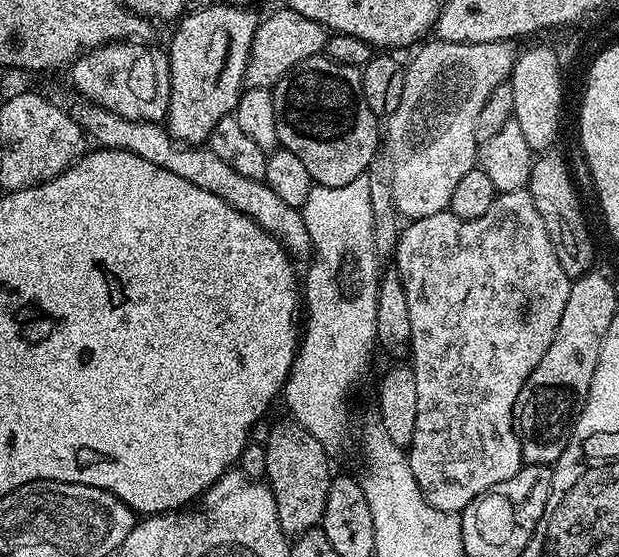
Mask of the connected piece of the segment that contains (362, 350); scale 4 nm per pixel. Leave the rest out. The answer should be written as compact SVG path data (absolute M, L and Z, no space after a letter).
M364 176L358 178L357 180L352 180L350 184L341 184L337 188L329 188L328 186L316 186L312 185L311 191L309 192L309 196L305 200L305 204L301 207L301 213L303 219L305 220L305 228L309 232L309 238L311 240L311 244L313 247L313 259L315 258L315 263L312 264L311 267L307 270L307 282L305 278L305 314L307 310L307 326L305 322L305 329L301 334L301 345L295 356L295 365L292 366L290 373L287 374L287 382L283 385L283 392L281 395L281 402L284 402L285 405L291 409L290 417L294 419L294 421L298 422L301 428L305 428L309 431L313 436L317 436L317 440L321 440L321 444L328 448L334 448L334 446L339 446L343 442L343 437L346 436L347 433L351 430L351 410L347 407L347 397L351 394L351 389L354 388L355 385L358 384L359 381L363 378L363 373L367 370L367 365L371 362L371 353L376 353L377 343L375 337L377 336L377 304L379 303L379 279L381 277L381 269L379 270L379 266L381 266L381 259L376 256L375 249L373 248L373 208L369 201L369 177Z

